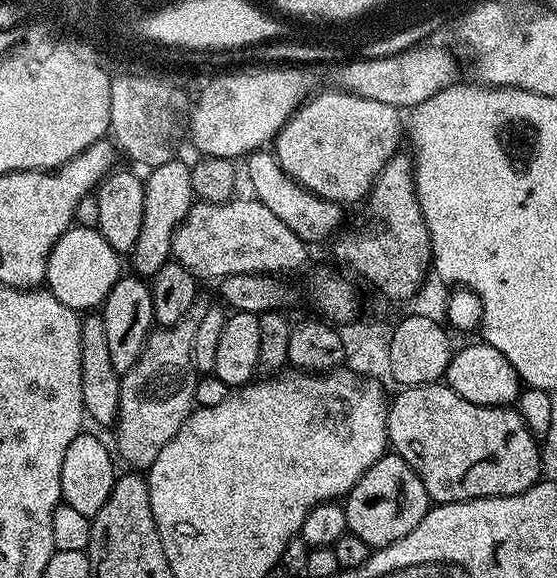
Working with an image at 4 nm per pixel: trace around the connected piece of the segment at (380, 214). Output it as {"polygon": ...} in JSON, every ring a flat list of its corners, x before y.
{"polygon":[[399,150,389,158,383,173,375,180,366,197,365,205,371,215,371,225,364,232,347,232,343,237,340,235,331,248,337,263,364,276,385,299,395,304,411,300,418,294,423,275,429,272,432,263,429,230,425,226,413,183,413,160,404,152]]}

